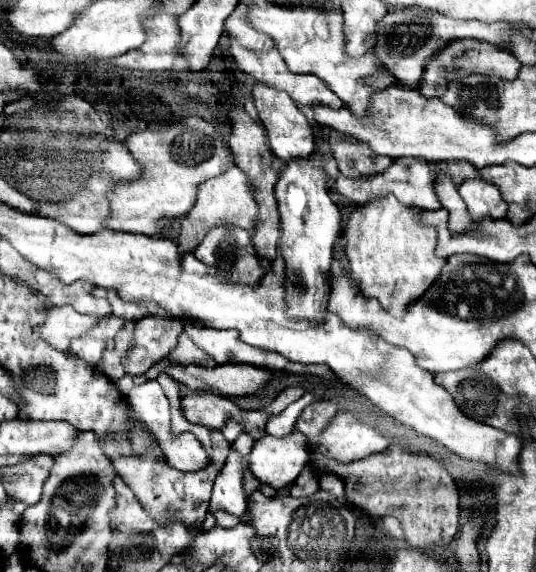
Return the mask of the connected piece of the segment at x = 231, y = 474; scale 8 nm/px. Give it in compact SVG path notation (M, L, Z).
M235 449L229 451L229 459L215 479L213 495L209 511L215 513L223 509L231 515L243 515L247 511L247 495L243 491L243 469L247 467L247 459L243 459Z

